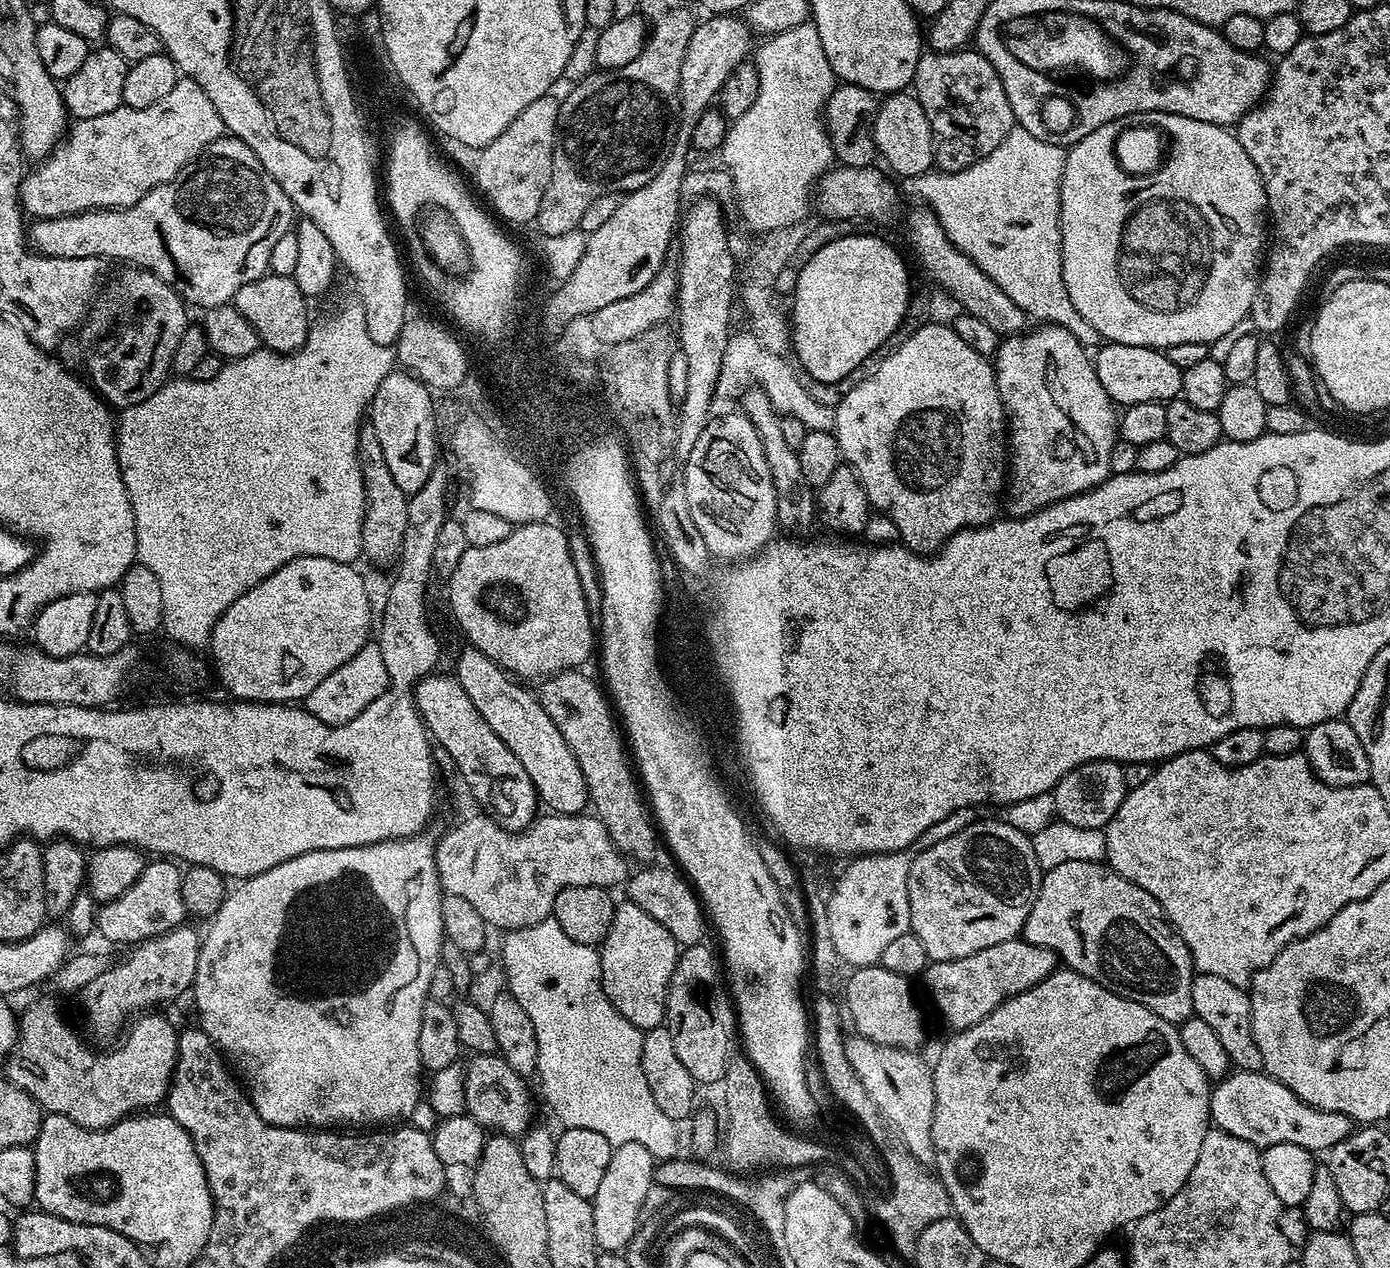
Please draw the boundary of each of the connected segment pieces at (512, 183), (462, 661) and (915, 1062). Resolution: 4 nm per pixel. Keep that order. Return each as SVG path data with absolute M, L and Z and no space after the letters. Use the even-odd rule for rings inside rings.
M549 94L534 98L534 102L530 102L530 106L526 106L526 110L522 110L522 114L518 114L518 118L514 118L498 138L494 138L494 142L479 149L476 184L488 199L487 207L501 221L509 220L512 224L535 221L542 206L542 194L546 194L546 186L550 186L552 155L560 127L561 101L554 97Z
M464 646L457 654L454 675L462 690L466 690L470 702L474 702L478 714L486 718L486 726L490 726L490 730L494 730L494 734L498 734L498 738L510 746L514 758L522 762L526 774L530 774L530 782L534 782L536 795L543 807L545 804L549 813L561 816L583 813L590 804L586 778L575 754L568 749L568 743L562 738L558 726L554 726L550 714L546 714L540 705L539 699L533 693L531 696L523 683L513 679L489 656L471 646Z
M859 1034L849 1035L845 1048L846 1057L858 1074L862 1086L866 1088L869 1105L876 1107L885 1116L884 1120L890 1125L892 1132L920 1164L931 1165L936 1155L932 1142L934 1094L929 1061L924 1061L919 1056L919 1051L884 1048Z

